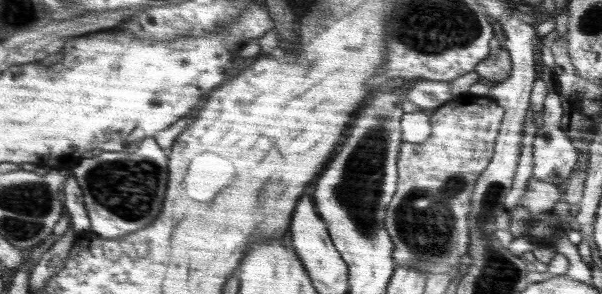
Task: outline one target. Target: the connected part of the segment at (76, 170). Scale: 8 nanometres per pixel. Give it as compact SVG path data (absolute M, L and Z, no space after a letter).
M141 137L140 143L127 145L122 151L99 151L92 158L80 159L70 165L83 193L91 223L90 233L118 239L150 225L158 217L168 183L168 154L154 141L153 137Z

